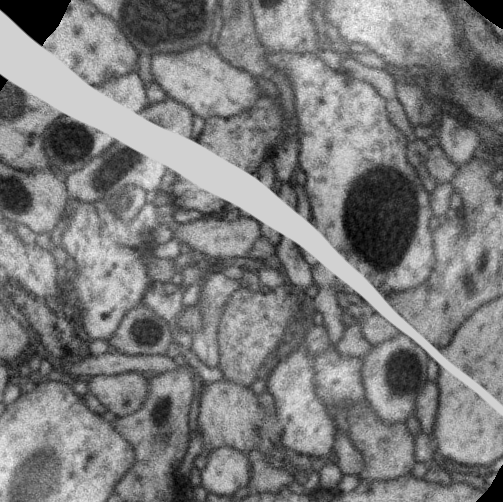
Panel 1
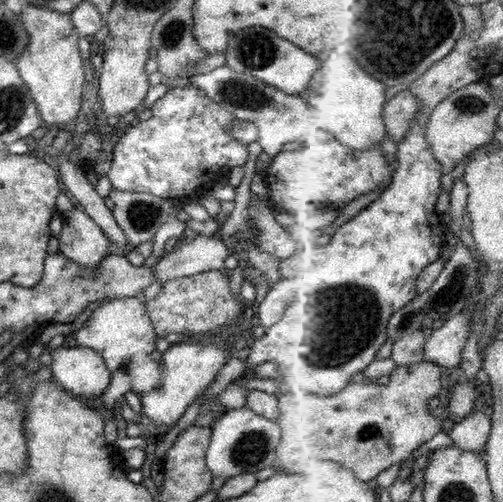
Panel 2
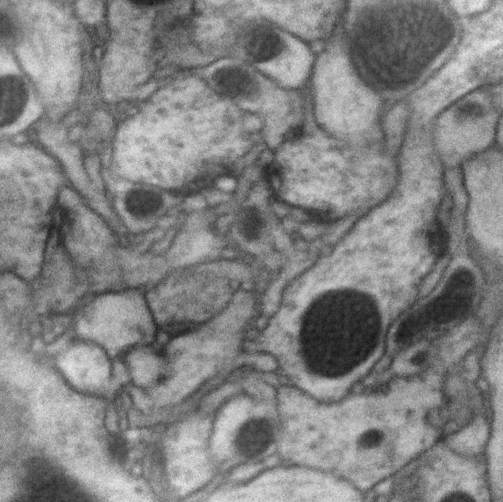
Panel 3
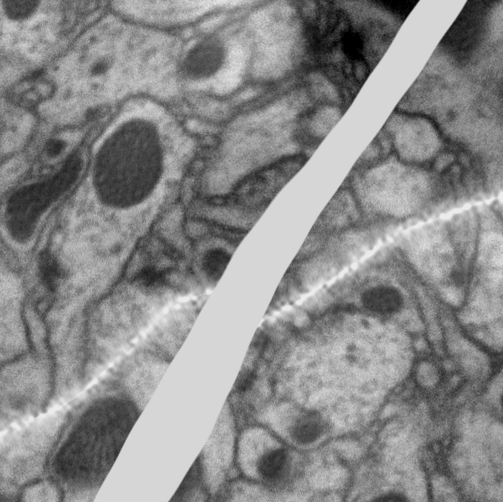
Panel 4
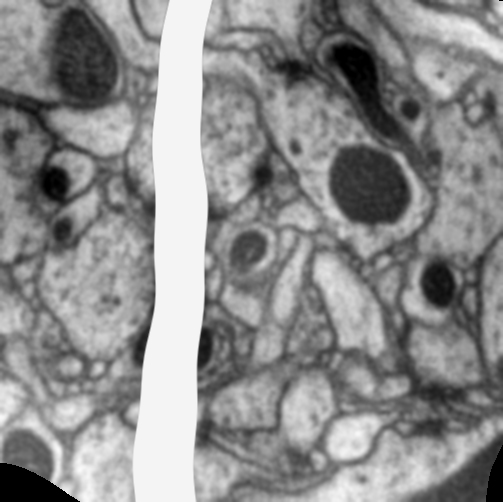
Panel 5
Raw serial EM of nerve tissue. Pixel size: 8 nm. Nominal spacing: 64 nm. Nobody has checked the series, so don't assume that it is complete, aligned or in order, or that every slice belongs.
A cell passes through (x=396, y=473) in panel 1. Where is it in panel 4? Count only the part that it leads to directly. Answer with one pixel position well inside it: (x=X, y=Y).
(x=277, y=31)

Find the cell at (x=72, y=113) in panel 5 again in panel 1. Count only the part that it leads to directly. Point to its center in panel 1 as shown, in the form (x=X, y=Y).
(x=200, y=81)

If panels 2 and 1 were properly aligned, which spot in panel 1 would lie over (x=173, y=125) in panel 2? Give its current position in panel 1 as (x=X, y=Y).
(x=87, y=248)

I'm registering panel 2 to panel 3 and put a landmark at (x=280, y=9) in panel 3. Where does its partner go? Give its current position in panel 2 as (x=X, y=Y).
(x=280, y=18)

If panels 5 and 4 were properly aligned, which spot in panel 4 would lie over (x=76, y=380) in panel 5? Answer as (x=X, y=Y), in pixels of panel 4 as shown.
(x=439, y=364)

